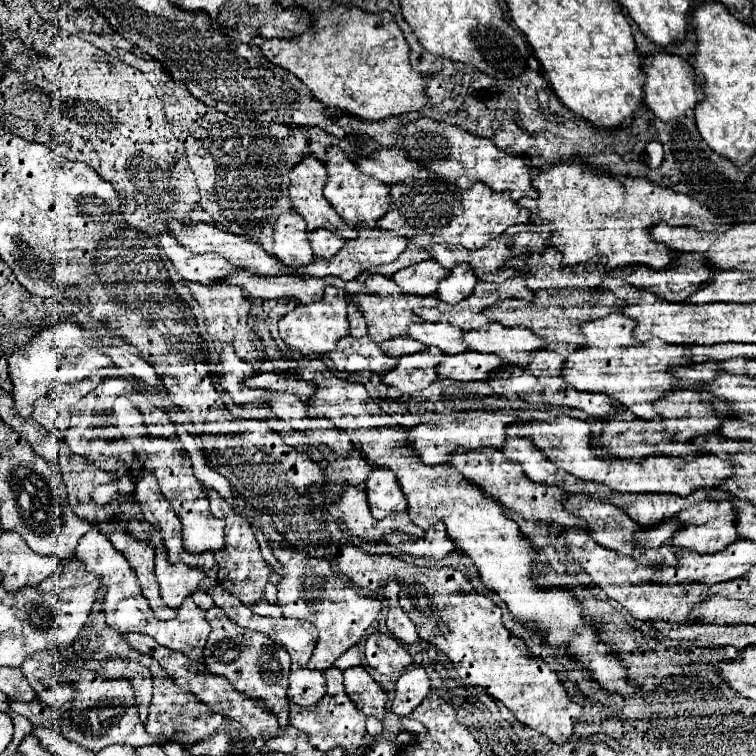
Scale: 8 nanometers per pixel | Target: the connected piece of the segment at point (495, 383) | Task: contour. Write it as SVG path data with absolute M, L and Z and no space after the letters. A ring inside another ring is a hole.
M537 350L529 353L531 363L525 369L514 368L513 370L500 370L492 372L490 378L486 380L490 388L494 390L496 396L510 398L510 400L522 399L532 404L546 404L548 406L567 406L568 408L578 408L588 412L594 418L606 418L616 412L620 406L616 400L608 398L606 394L594 394L594 392L578 392L572 386L566 386L565 382L554 373L559 373L566 362L566 356L555 350Z

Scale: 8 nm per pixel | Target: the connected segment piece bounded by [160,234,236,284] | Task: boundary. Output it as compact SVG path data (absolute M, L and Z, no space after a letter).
M160 236L160 244L168 254L174 268L182 274L188 282L198 284L212 284L222 282L226 276L234 274L236 268L228 264L220 254L194 254L188 248L180 246L172 236Z

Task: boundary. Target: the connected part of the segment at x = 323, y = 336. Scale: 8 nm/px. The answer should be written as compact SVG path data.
M328 286L324 296L312 304L298 304L290 314L280 320L280 338L286 342L288 350L300 352L302 358L310 354L326 354L336 350L340 338L350 334L348 328L348 300L346 292L334 286Z

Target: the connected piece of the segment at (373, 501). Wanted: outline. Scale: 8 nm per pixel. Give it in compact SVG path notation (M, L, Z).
M372 470L364 482L368 494L368 506L376 520L386 518L390 512L404 512L408 502L400 490L400 484L392 470Z

